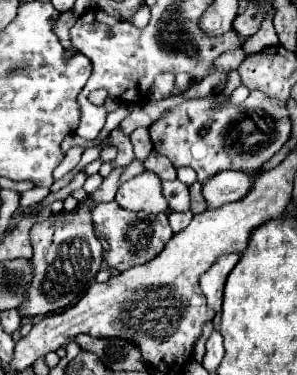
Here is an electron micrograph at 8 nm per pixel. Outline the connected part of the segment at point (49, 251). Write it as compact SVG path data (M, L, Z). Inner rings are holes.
M90 203L70 211L66 219L48 217L36 223L30 231L30 237L34 247L34 257L30 261L32 281L26 289L22 307L18 307L22 319L44 317L74 305L102 267L102 245L96 239L94 227L90 223Z

